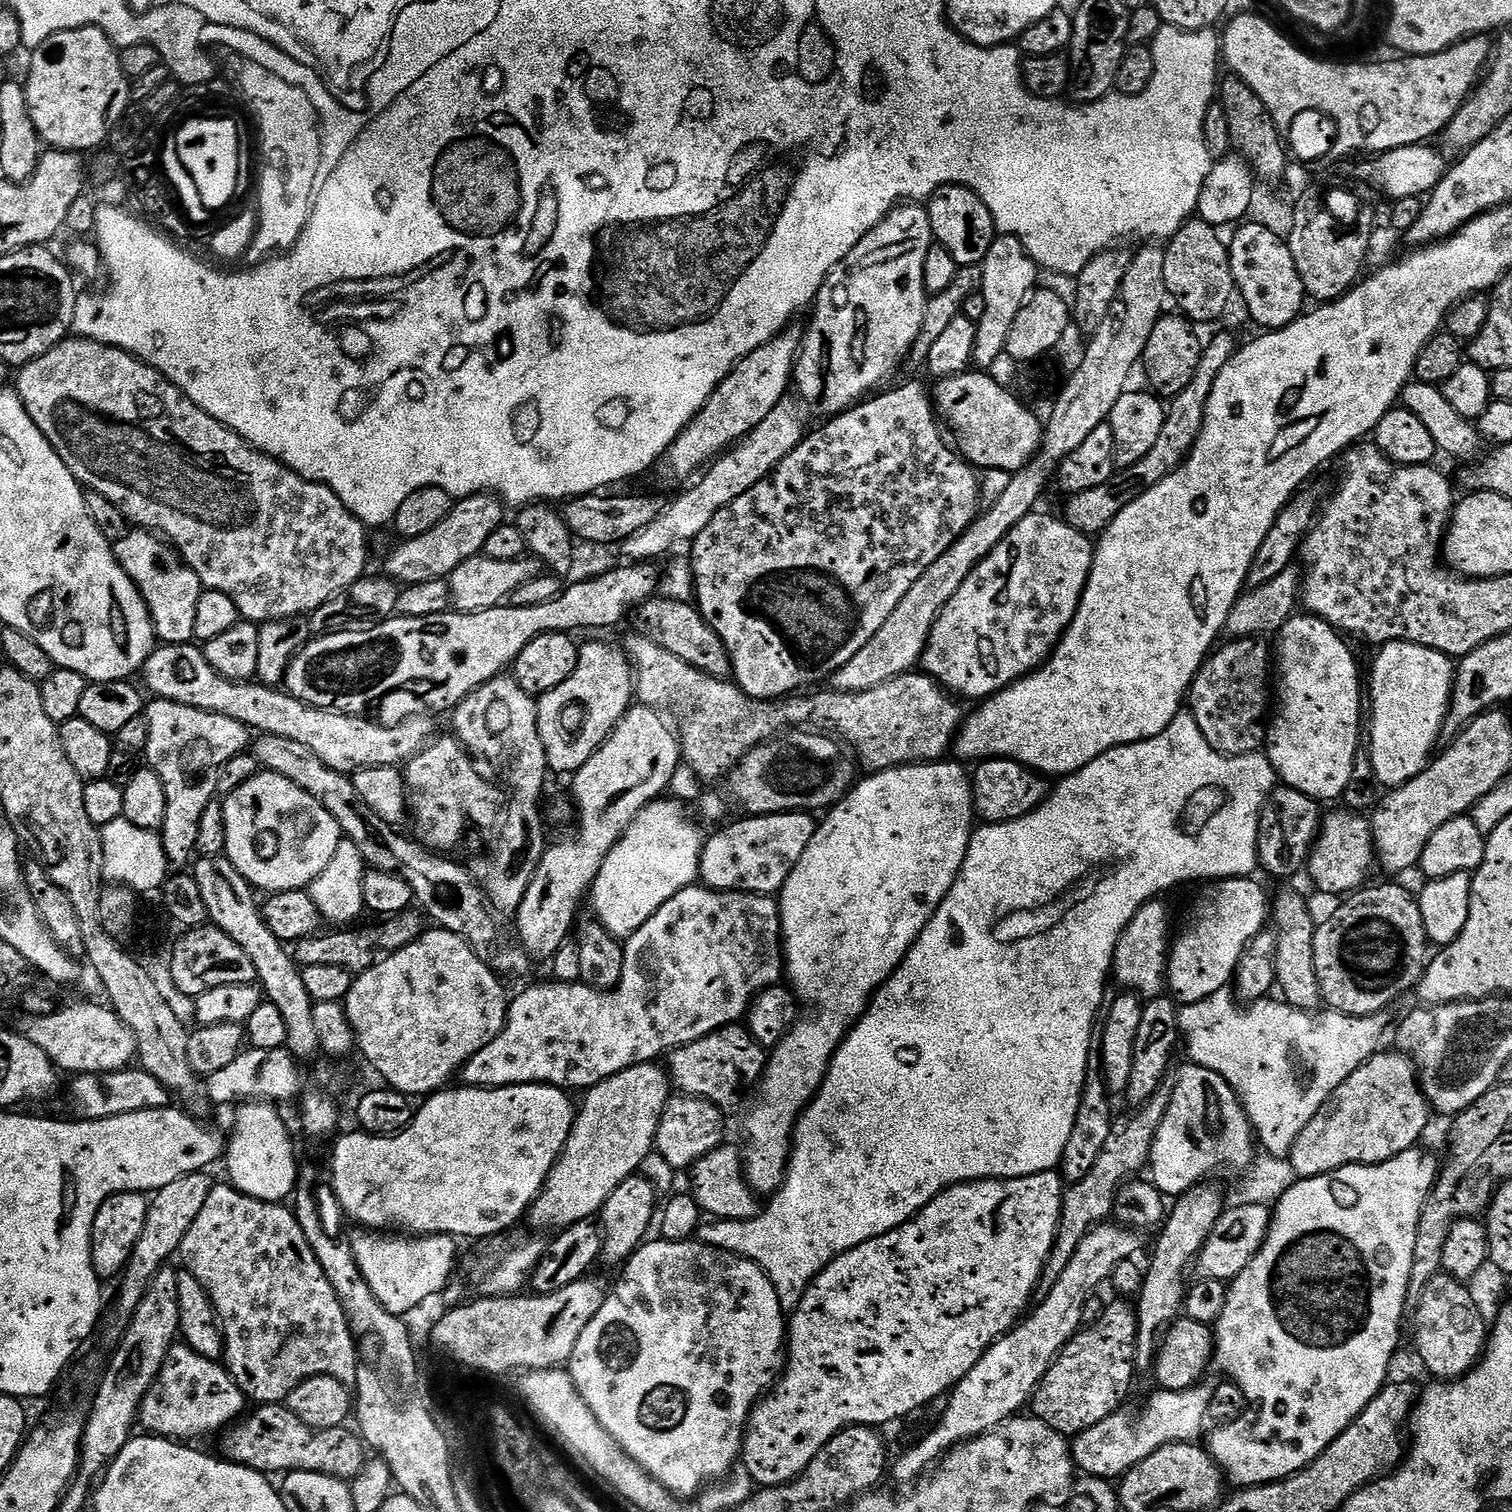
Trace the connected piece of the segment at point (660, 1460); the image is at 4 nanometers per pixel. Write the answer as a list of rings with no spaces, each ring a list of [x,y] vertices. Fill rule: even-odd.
[[[696,1238],[690,1240],[655,1239],[649,1239],[641,1244],[628,1257],[622,1268],[624,1273],[621,1274],[620,1281],[610,1288],[601,1310],[582,1331],[566,1368],[571,1372],[572,1381],[582,1394],[586,1406],[590,1406],[598,1422],[602,1422],[606,1431],[624,1447],[624,1452],[642,1465],[653,1478],[669,1488],[676,1497],[690,1496],[692,1498],[706,1484],[723,1481],[737,1467],[741,1459],[740,1452],[742,1453],[744,1448],[748,1418],[752,1414],[752,1409],[760,1403],[765,1394],[776,1387],[786,1367],[786,1314],[778,1302],[778,1294],[772,1285],[772,1277],[766,1275],[753,1260],[738,1256],[734,1252],[723,1252],[713,1244],[703,1243]]]

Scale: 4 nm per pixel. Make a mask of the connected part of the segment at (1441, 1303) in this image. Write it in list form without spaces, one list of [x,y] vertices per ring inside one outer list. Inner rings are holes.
[[[1441,1272],[1418,1298],[1414,1340],[1416,1350],[1427,1370],[1438,1380],[1459,1379],[1472,1371],[1486,1350],[1490,1328],[1476,1307],[1469,1287]]]

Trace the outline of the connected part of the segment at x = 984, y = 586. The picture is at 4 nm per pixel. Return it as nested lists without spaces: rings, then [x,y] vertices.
[[[1037,510],[1022,518],[1022,522],[990,550],[988,557],[958,588],[958,594],[950,598],[930,630],[922,657],[923,671],[957,697],[983,702],[1016,680],[1031,676],[1052,655],[1072,625],[1091,574],[1094,544],[1063,519],[1055,520],[1052,516],[1043,516],[1042,512]]]

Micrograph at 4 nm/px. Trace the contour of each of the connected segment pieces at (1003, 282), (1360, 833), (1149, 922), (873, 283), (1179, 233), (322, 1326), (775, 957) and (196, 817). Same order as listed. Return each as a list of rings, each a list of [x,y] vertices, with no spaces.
[[[1000,234],[990,246],[982,267],[984,269],[982,291],[986,298],[986,314],[976,326],[974,364],[977,369],[988,370],[999,356],[1005,355],[1006,334],[1010,334],[1010,326],[1014,326],[1018,310],[1022,310],[1022,306],[1037,287],[1038,265],[1030,258],[1021,240]]]
[[[1339,810],[1323,817],[1320,835],[1308,856],[1306,872],[1312,875],[1316,888],[1328,896],[1340,896],[1343,892],[1355,894],[1369,883],[1372,864],[1377,863],[1377,852],[1372,843],[1372,825],[1363,815],[1352,810]]]
[[[1157,898],[1142,905],[1130,926],[1126,926],[1112,959],[1111,975],[1115,983],[1117,980],[1125,993],[1135,994],[1144,1002],[1156,1000],[1169,991],[1168,953],[1174,939],[1174,928],[1172,932],[1172,916],[1164,902]]]
[[[904,202],[893,208],[882,223],[874,226],[874,230],[870,230],[866,238],[862,238],[862,242],[858,242],[858,246],[854,246],[838,266],[834,266],[816,296],[816,313],[808,324],[808,332],[806,328],[803,333],[800,355],[796,357],[794,388],[800,391],[799,399],[805,405],[821,408],[828,418],[839,416],[883,389],[889,383],[887,380],[903,366],[904,360],[906,364],[922,330],[930,299],[922,270],[933,243],[927,207],[916,202]]]
[[[1202,219],[1187,220],[1167,241],[1164,248],[1166,258],[1166,290],[1181,313],[1197,325],[1216,320],[1228,308],[1236,292],[1236,283],[1230,270],[1228,244],[1219,236],[1217,225],[1207,224]]]
[[[228,1182],[213,1183],[210,1190],[210,1198],[206,1198],[206,1203],[202,1206],[202,1211],[198,1213],[198,1218],[194,1218],[194,1226],[186,1230],[186,1238],[182,1238],[182,1246],[178,1253],[179,1259],[184,1259],[183,1267],[210,1294],[212,1305],[216,1307],[216,1315],[220,1321],[220,1326],[224,1334],[224,1355],[222,1363],[228,1369],[228,1373],[249,1401],[257,1405],[262,1404],[279,1404],[287,1401],[288,1395],[291,1394],[298,1385],[306,1382],[315,1376],[329,1376],[338,1378],[338,1382],[352,1386],[356,1383],[356,1365],[358,1363],[358,1341],[352,1335],[346,1314],[334,1294],[334,1286],[322,1274],[322,1266],[318,1266],[318,1258],[314,1258],[314,1250],[310,1250],[310,1242],[306,1242],[306,1234],[302,1234],[302,1226],[298,1226],[295,1211],[283,1203],[271,1204],[266,1201],[258,1201],[237,1191]]]
[[[693,886],[683,888],[670,902],[666,902],[659,910],[649,918],[633,936],[627,937],[624,949],[624,965],[622,966],[622,978],[616,988],[611,992],[603,992],[597,988],[591,988],[583,982],[551,982],[552,984],[536,984],[525,992],[511,997],[508,1005],[508,1020],[504,1023],[504,1029],[474,1058],[467,1060],[462,1069],[463,1083],[469,1088],[505,1088],[515,1084],[550,1084],[553,1088],[573,1090],[587,1090],[601,1084],[606,1078],[618,1074],[635,1064],[651,1064],[659,1061],[661,1057],[672,1051],[673,1048],[681,1048],[698,1038],[717,1032],[727,1024],[735,1024],[743,1021],[748,1015],[748,1008],[752,999],[767,988],[773,988],[781,983],[786,972],[784,958],[784,945],[780,930],[780,906],[772,896],[761,896],[746,892],[718,892],[707,886]]]
[[[159,698],[153,699],[142,713],[143,719],[148,721],[148,737],[143,759],[147,767],[162,782],[162,790],[166,790],[166,818],[164,825],[158,831],[164,853],[168,859],[168,867],[172,870],[184,870],[193,863],[196,843],[198,842],[198,824],[202,822],[202,812],[210,806],[212,800],[217,799],[218,778],[222,766],[230,762],[230,758],[243,756],[250,748],[250,730],[242,722],[234,718],[226,718],[222,714],[214,714],[206,710],[190,708],[185,704],[170,702]]]

